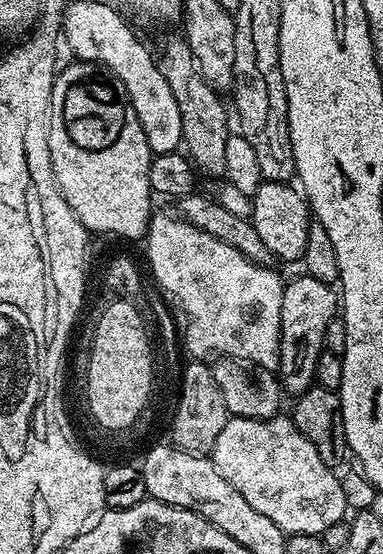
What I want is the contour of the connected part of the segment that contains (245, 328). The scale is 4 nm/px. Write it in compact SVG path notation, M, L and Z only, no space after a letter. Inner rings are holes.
M154 212L149 222L149 269L153 277L177 300L189 322L185 325L185 349L193 359L208 358L208 353L240 359L261 365L262 370L276 370L279 363L279 311L283 311L283 291L286 282L269 265L256 265L251 259L239 255L235 247L227 247L215 235L207 235L199 227L182 221L176 215Z

